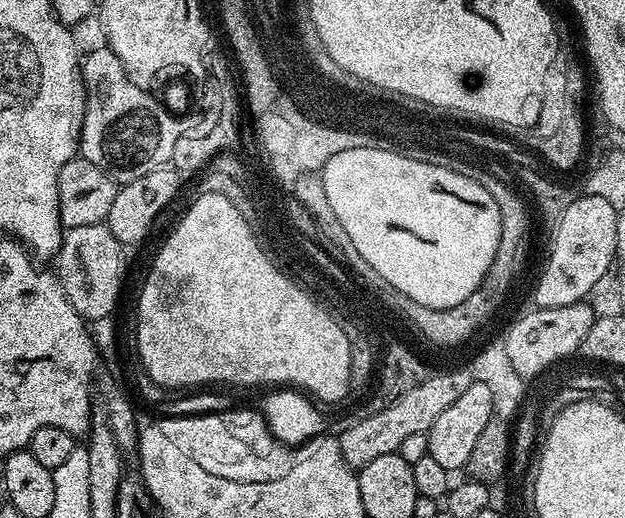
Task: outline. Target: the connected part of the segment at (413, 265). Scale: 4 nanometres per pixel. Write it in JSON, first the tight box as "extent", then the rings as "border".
{"extent":[319,148,501,308],"border":[[[377,148],[337,153],[327,159],[319,178],[323,189],[327,189],[327,201],[331,201],[335,217],[339,217],[339,225],[351,237],[351,245],[359,249],[359,257],[379,276],[389,279],[390,285],[396,285],[401,293],[413,295],[414,301],[430,302],[439,308],[477,294],[477,278],[490,271],[501,236],[499,205],[495,205],[495,197],[478,181],[450,168]]]}

